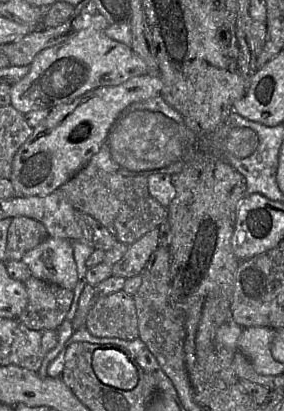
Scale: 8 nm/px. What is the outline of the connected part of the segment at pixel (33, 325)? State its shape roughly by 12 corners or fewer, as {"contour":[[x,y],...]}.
{"contour":[[33,276],[17,319],[31,330],[57,330],[74,289]]}

